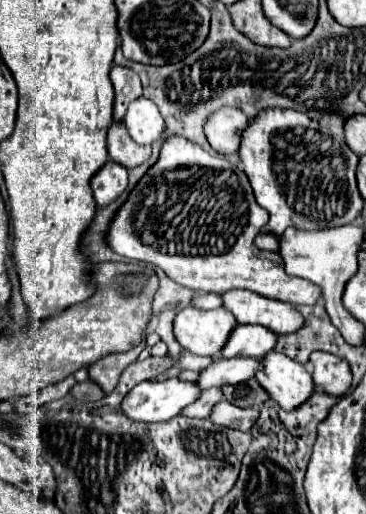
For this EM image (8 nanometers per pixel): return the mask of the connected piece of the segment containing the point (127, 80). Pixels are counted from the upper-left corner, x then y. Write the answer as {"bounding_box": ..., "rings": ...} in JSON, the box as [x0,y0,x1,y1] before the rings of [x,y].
{"bounding_box":[110,67,142,123],"rings":[[[112,67],[110,79],[114,85],[114,93],[116,93],[112,117],[116,123],[122,123],[128,105],[142,95],[140,77],[136,77],[136,73],[132,73],[128,67]]]}

